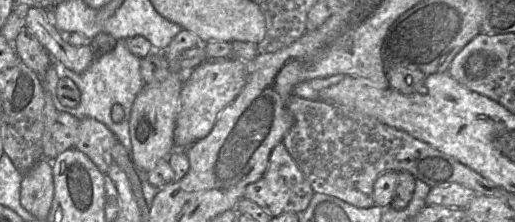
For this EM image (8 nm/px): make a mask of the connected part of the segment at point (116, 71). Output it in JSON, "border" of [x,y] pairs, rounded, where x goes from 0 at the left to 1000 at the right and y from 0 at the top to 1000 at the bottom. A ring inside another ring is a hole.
{"border":[[[229,176],[219,225],[186,257],[169,311],[157,329],[132,306],[120,306],[120,342],[142,360],[155,405],[155,459],[148,482],[128,482],[134,514],[151,536],[183,532],[204,559],[235,640],[254,703],[256,644],[250,590],[254,495],[262,441],[272,419],[282,374],[272,329],[274,261],[256,243],[247,216],[243,176]],[[233,468],[241,495],[241,527],[231,550],[217,541],[217,486]]]}

